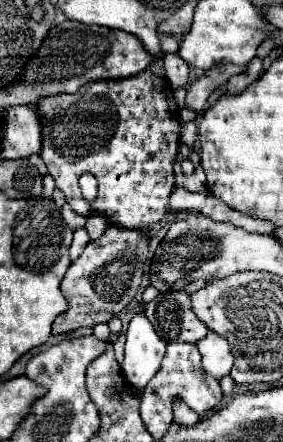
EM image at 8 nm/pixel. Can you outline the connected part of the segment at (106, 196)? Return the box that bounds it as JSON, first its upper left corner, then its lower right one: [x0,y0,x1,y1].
[35,70,181,228]

